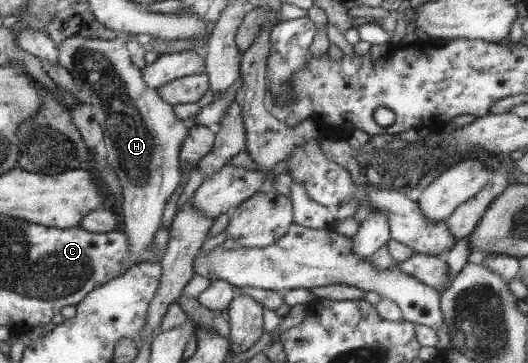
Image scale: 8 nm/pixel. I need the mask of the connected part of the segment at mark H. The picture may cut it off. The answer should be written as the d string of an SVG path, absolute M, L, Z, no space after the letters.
M123 35L113 40L84 37L72 37L65 39L59 46L59 58L57 61L66 67L66 69L68 69L68 71L70 71L70 73L74 76L74 79L77 81L78 90L80 90L80 99L82 99L82 103L91 105L93 109L93 119L96 120L101 126L107 149L107 160L109 161L111 167L113 167L113 170L118 173L118 179L121 181L121 186L123 187L123 199L122 202L119 203L123 225L122 229L129 237L131 252L133 253L133 260L137 260L141 256L141 253L145 251L145 247L152 242L154 233L156 233L156 231L159 229L162 209L164 209L164 205L166 205L166 202L168 199L170 199L170 195L172 195L172 193L174 193L174 189L176 189L176 184L179 181L180 174L178 167L180 167L181 145L185 141L185 137L189 132L189 127L186 127L186 123L176 116L172 105L165 103L164 99L157 94L156 90L149 89L149 87L145 85L145 80L142 77L142 69L139 69L136 65L134 65L134 63L132 63L132 59L130 59L130 51L128 51L128 47L126 47L126 39Z

